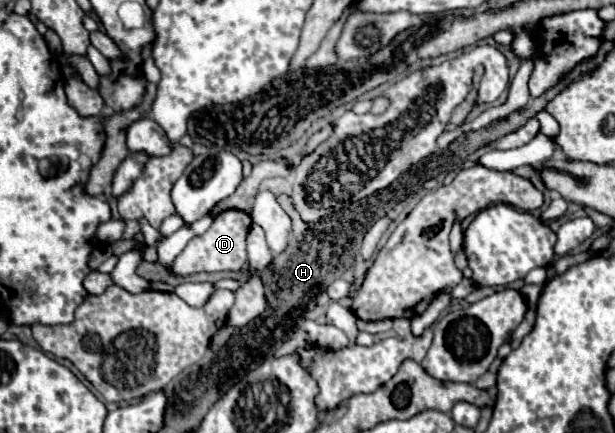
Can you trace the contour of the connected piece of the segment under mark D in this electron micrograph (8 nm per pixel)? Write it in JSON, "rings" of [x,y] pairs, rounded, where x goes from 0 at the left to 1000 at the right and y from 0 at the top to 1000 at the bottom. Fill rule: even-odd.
{"rings":[[[371,483],[358,492],[341,529],[322,547],[315,547],[283,598],[280,630],[286,635],[309,635],[309,630],[345,630],[345,626],[390,626],[400,617],[400,543],[410,520],[410,506],[403,492],[387,483]],[[400,515],[400,524],[397,524]]]}

